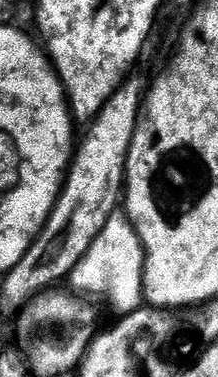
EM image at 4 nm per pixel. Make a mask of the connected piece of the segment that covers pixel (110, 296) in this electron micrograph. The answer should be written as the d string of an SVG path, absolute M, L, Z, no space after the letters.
M114 213L104 229L97 234L91 249L81 258L81 263L72 271L69 283L79 293L95 293L105 297L121 313L136 312L144 302L145 248L137 230L129 222L128 215Z

